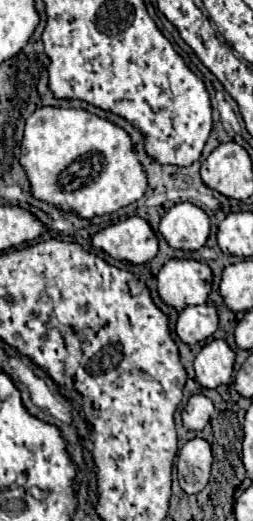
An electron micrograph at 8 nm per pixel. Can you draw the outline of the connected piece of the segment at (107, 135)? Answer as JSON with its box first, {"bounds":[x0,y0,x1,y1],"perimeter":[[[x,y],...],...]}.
{"bounds":[19,108,147,220],"perimeter":[[[37,108],[29,120],[25,122],[23,144],[21,144],[21,158],[19,158],[25,176],[31,184],[31,194],[37,200],[51,202],[53,206],[73,212],[83,220],[91,220],[95,216],[105,216],[117,212],[123,206],[133,204],[139,200],[147,190],[147,178],[143,166],[139,164],[131,138],[127,132],[107,120],[101,120],[85,110],[73,108]]]}

